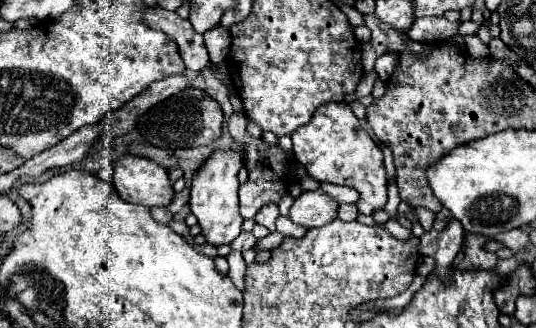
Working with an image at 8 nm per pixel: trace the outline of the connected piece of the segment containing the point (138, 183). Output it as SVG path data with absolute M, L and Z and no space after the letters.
M134 154L116 162L114 188L126 202L142 204L146 208L168 206L174 200L168 170L150 158L138 158Z

